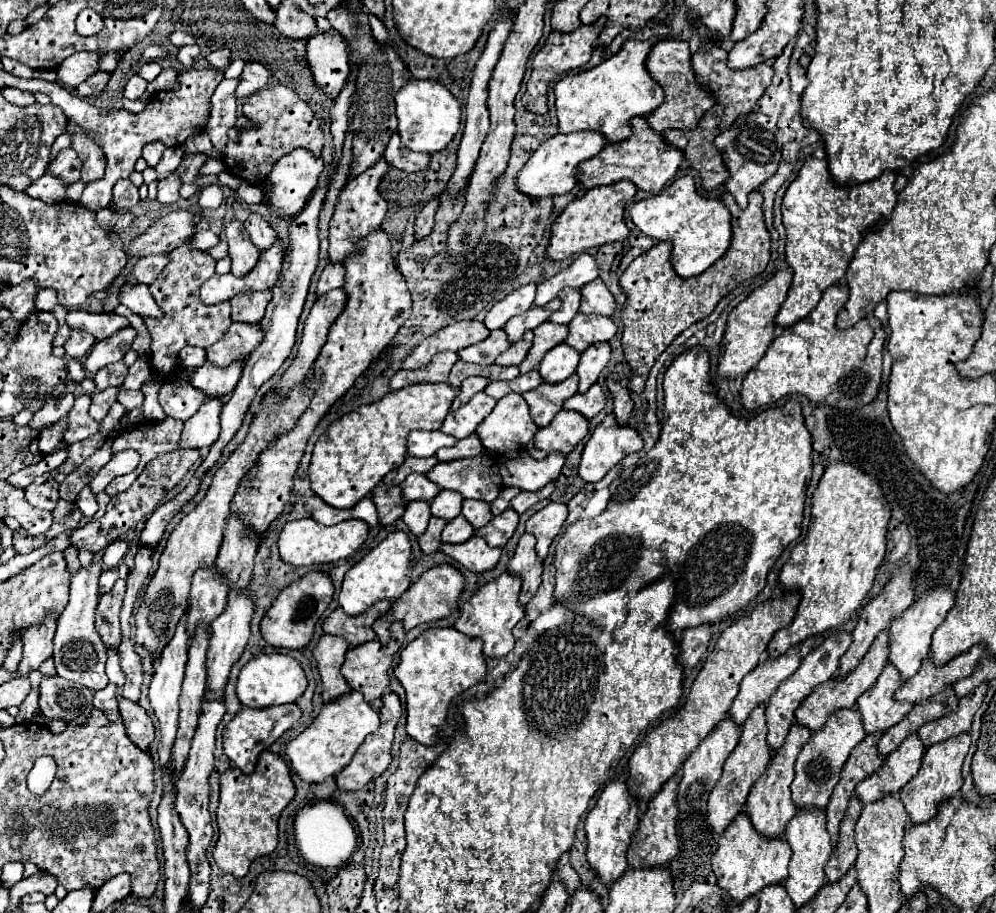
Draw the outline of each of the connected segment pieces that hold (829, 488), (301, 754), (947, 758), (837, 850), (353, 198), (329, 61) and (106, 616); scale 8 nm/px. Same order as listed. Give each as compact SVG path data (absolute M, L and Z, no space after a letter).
M844 461L832 463L824 471L812 497L808 535L792 549L788 563L780 571L780 583L786 589L796 587L802 593L802 601L796 619L768 643L768 657L780 657L808 635L842 625L862 605L886 553L890 511L876 477Z
M350 691L342 695L342 699L334 699L326 703L318 717L286 745L286 755L290 759L292 769L306 783L322 783L326 777L338 775L354 757L356 749L364 741L366 735L374 733L380 725L378 713L364 701L358 691Z
M970 733L950 737L950 739L934 743L932 747L926 749L920 771L900 791L900 801L904 803L912 823L924 823L924 821L932 819L938 809L938 803L952 799L960 791L960 787L962 787L960 771L962 771L962 763L964 763L968 749L970 749Z
M852 795L850 799L850 807L840 823L840 835L838 835L838 841L836 841L836 847L832 849L832 855L824 867L824 873L826 873L826 879L830 883L834 883L836 879L840 879L848 867L854 865L856 857L858 857L858 849L856 849L856 843L854 843L854 825L860 817L860 811L862 811L862 803L856 795Z
M380 159L368 171L348 181L348 185L342 189L330 221L330 261L332 263L344 263L352 253L358 251L360 239L380 229L380 223L386 215L386 201L378 193L378 183L380 183L380 177L386 173L386 167L388 163Z
M338 33L316 35L314 39L308 39L310 69L318 81L318 87L330 97L338 95L350 75L348 55L348 47Z
M118 579L116 585L100 597L96 607L96 629L106 649L114 649L120 645L120 607L126 593L126 581Z

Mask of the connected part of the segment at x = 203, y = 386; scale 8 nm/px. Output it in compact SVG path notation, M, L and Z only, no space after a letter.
M204 363L190 377L190 385L194 389L200 389L210 399L222 399L234 391L240 379L240 371L242 371L242 363L232 363L230 367L226 367L226 371L218 367L210 367L210 363Z

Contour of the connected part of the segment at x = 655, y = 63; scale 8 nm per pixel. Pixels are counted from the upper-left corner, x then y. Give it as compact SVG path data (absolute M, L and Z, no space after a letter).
M678 39L658 41L656 45L652 45L646 57L646 69L650 77L654 77L654 81L664 89L664 103L646 117L648 127L652 127L656 133L664 133L668 129L690 131L698 125L700 115L716 105L714 95L704 91L700 85L696 85L696 75L692 73L692 67L690 67L690 57L692 55L690 55L688 43Z

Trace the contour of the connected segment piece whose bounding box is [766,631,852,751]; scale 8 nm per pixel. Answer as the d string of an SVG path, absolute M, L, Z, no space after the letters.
M840 631L828 639L824 639L816 649L812 649L800 663L800 667L794 671L794 675L790 675L788 679L784 679L780 683L780 687L772 693L770 701L768 701L768 707L766 707L766 721L768 721L768 745L772 751L780 749L782 743L784 743L784 737L788 735L788 727L792 725L794 721L794 711L796 707L812 693L814 687L818 687L820 683L828 681L830 677L836 675L838 671L838 661L840 657L844 655L844 651L850 647L852 643L852 635L846 633L846 631Z

